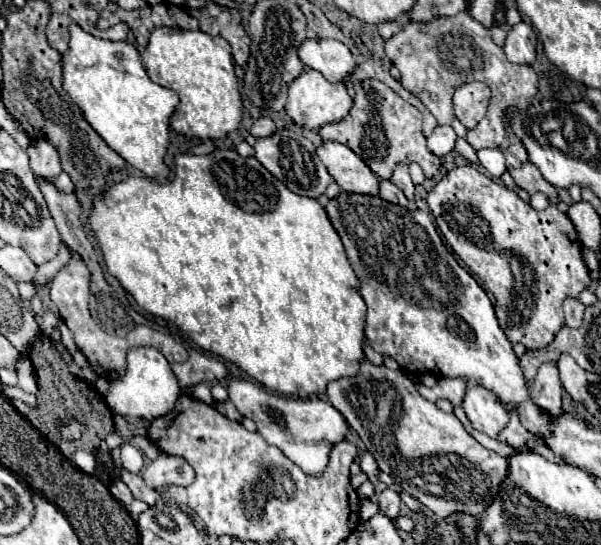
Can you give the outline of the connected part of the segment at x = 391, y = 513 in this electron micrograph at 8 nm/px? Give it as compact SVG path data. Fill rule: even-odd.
M385 488L379 496L379 508L385 516L389 516L391 520L395 520L401 514L401 498L399 492L395 492L393 488Z

